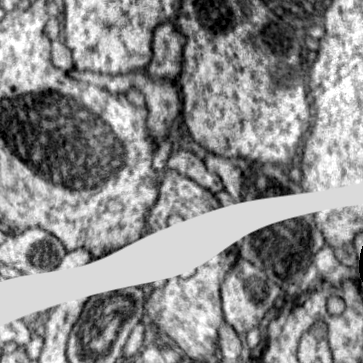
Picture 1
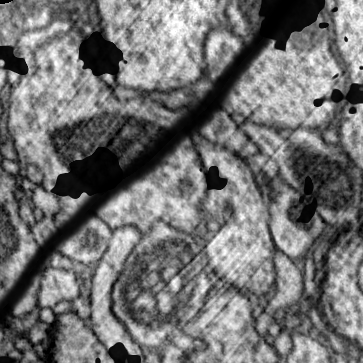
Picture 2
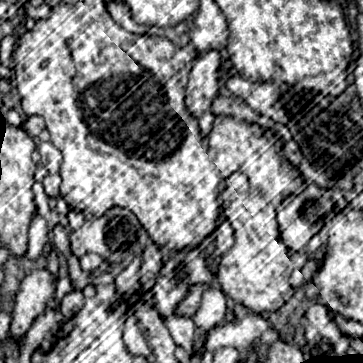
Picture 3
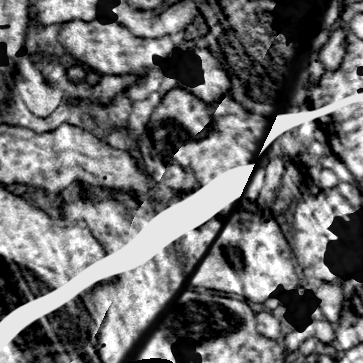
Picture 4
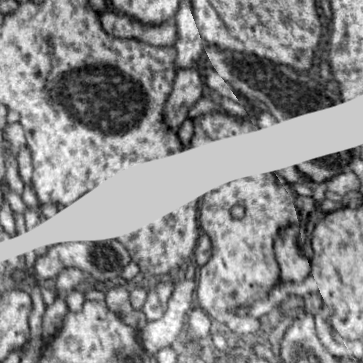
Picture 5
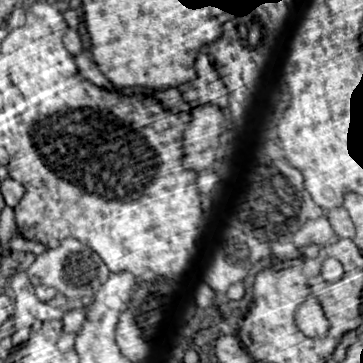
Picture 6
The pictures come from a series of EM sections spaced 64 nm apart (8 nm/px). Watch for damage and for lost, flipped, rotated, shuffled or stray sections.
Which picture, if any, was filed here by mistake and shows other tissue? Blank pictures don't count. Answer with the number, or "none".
4

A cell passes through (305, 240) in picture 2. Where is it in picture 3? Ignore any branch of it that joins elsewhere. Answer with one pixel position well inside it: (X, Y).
(301, 216)

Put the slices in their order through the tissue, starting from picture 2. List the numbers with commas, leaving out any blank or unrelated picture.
2, 1, 6, 3, 5

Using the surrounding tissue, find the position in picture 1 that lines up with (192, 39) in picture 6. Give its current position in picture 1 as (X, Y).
(151, 14)

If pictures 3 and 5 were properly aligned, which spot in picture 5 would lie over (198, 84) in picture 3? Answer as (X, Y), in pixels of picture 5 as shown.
(182, 85)

